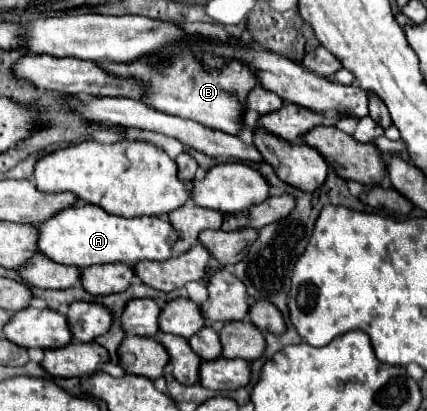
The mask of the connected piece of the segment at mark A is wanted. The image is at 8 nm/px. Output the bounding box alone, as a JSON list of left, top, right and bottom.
[39,203,177,265]

